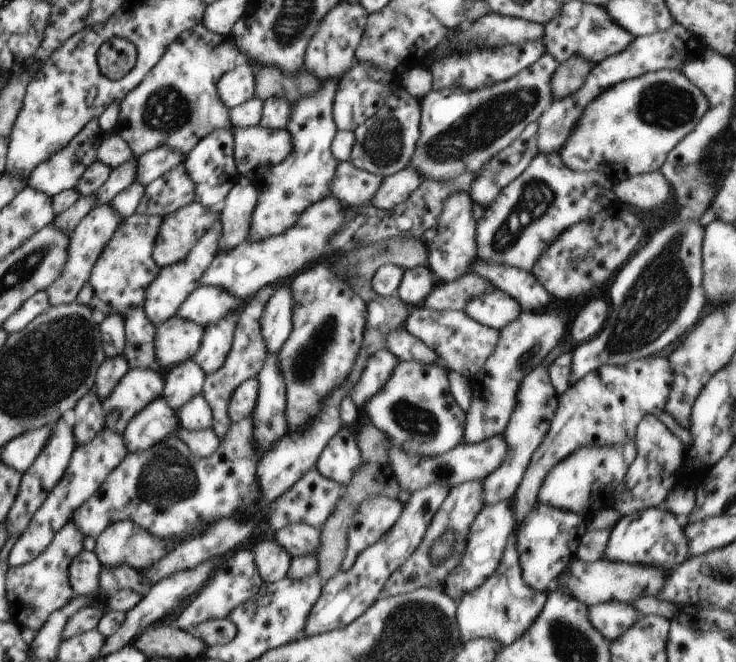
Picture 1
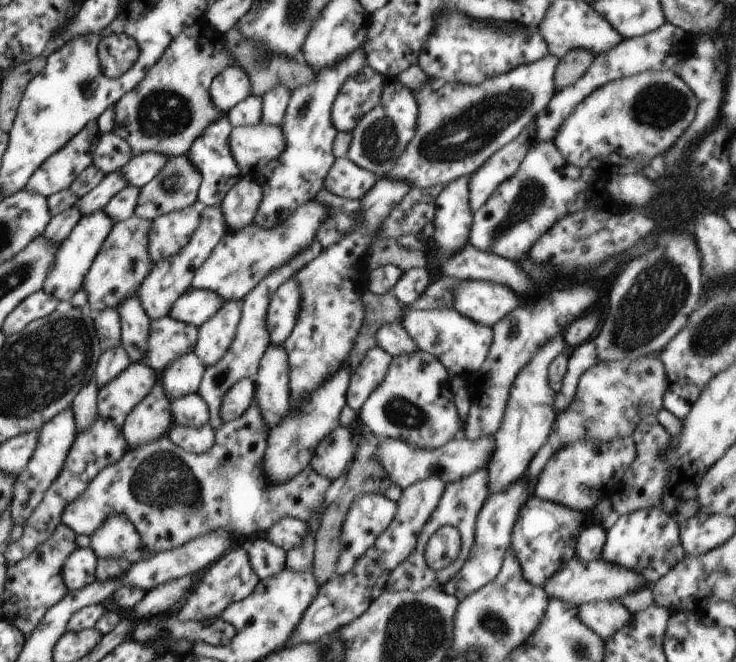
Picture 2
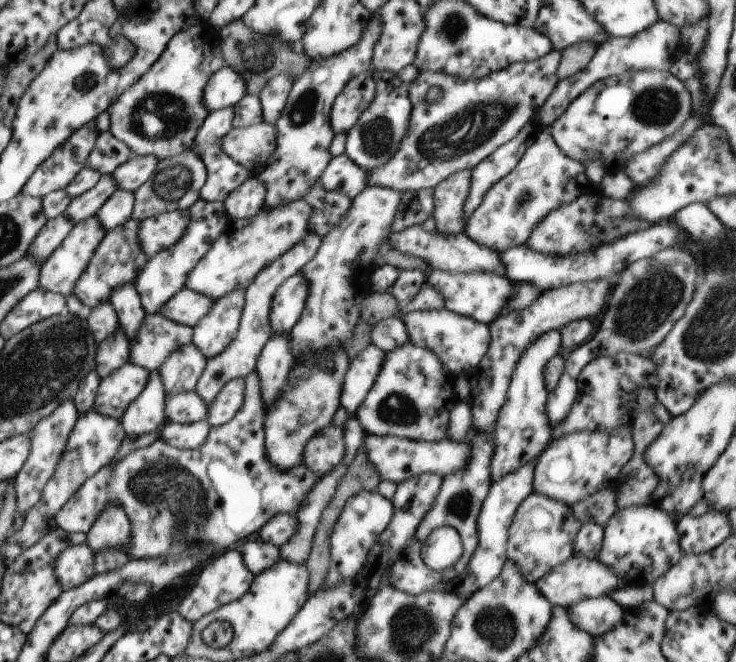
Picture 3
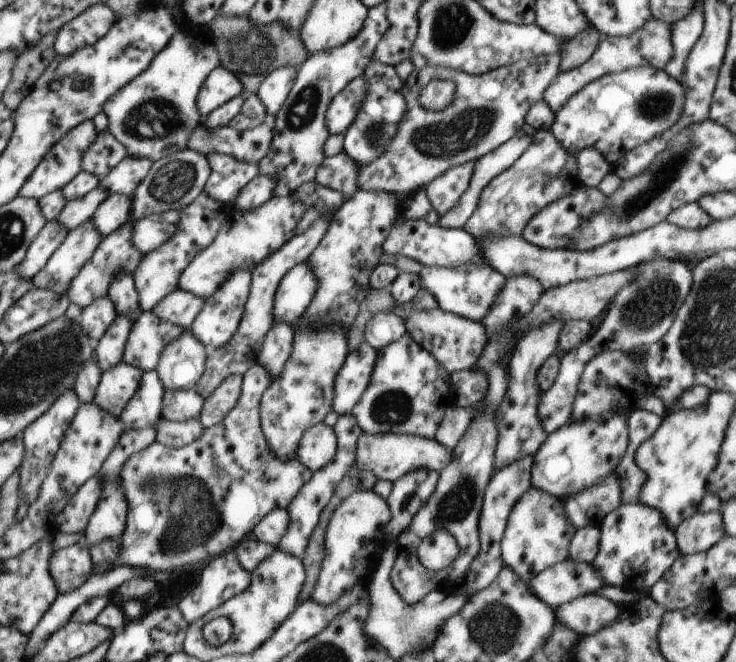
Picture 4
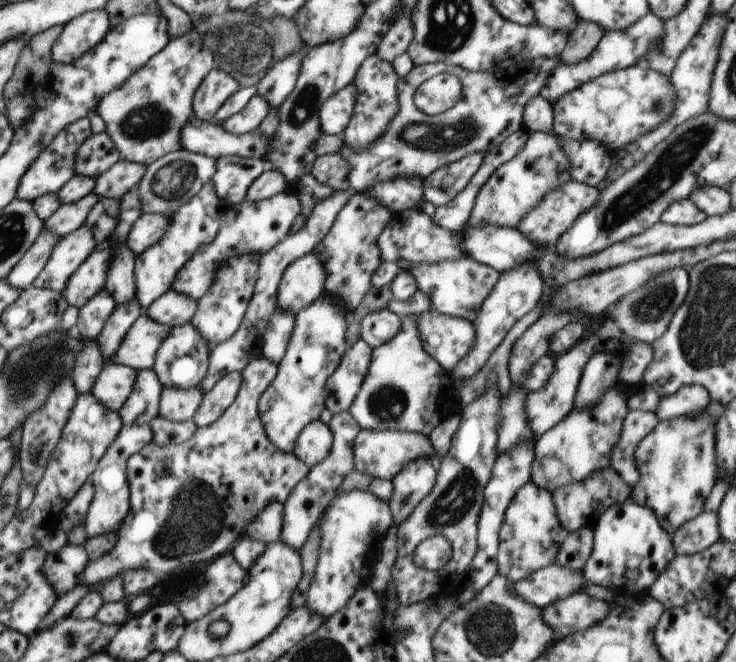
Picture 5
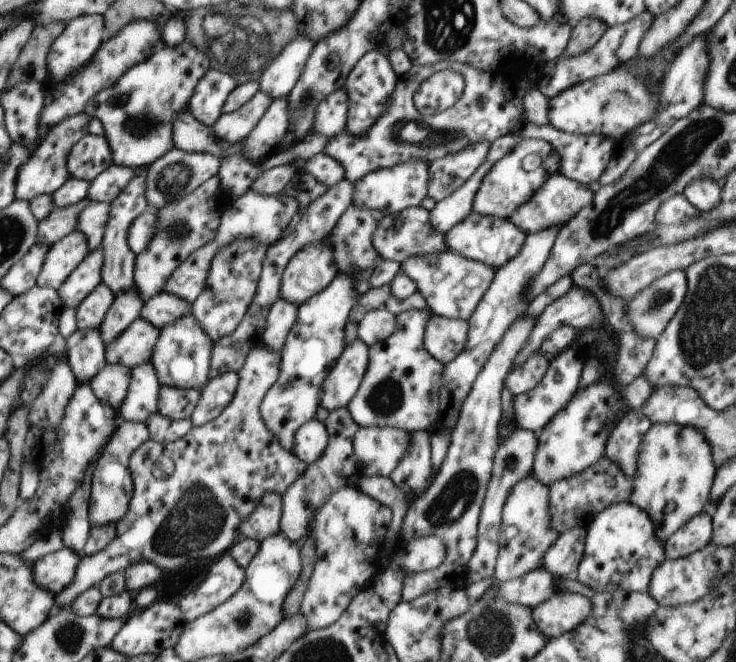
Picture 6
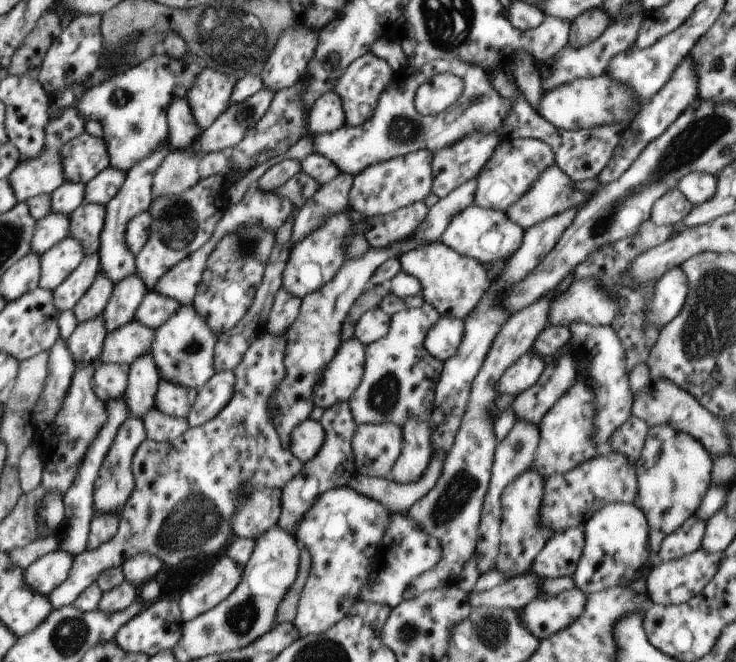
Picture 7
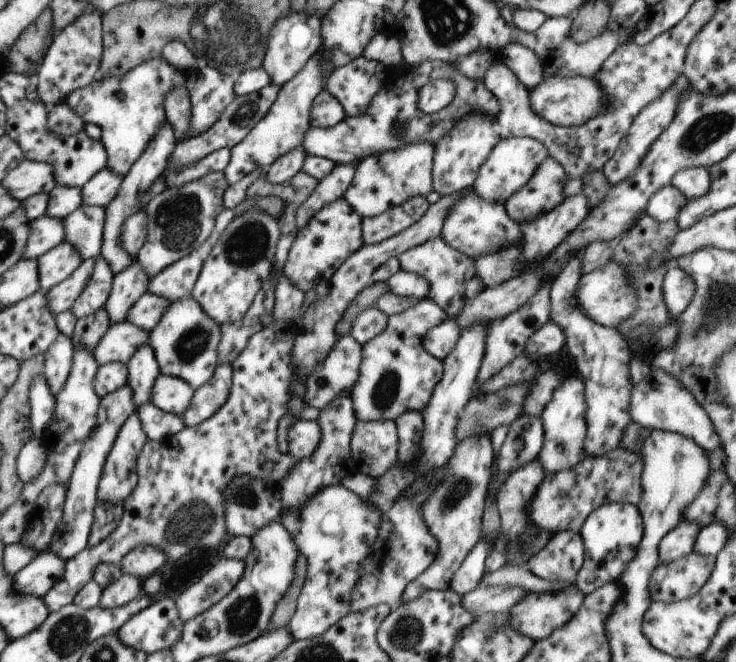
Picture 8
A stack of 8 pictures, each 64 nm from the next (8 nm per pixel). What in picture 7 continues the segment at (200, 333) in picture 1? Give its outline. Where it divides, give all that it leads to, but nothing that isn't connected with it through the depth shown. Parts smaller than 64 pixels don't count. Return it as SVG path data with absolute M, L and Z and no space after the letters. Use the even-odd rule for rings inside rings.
M132 321L106 335L101 362L130 366L137 358L151 352L155 329L140 321Z

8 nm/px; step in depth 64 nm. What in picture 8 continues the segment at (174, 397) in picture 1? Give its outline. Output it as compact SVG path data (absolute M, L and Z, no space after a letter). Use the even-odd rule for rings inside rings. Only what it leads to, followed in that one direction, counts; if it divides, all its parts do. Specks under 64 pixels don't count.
M193 296L174 301L162 320L149 332L149 345L158 361L160 375L182 379L194 390L209 381L216 370L217 346L223 328L200 308Z

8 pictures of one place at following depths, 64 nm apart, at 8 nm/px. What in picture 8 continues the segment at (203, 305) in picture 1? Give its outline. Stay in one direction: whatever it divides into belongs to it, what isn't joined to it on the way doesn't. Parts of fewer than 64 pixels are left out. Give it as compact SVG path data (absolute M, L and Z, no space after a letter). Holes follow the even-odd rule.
M146 291L130 309L127 320L150 332L162 320L171 304L167 298Z

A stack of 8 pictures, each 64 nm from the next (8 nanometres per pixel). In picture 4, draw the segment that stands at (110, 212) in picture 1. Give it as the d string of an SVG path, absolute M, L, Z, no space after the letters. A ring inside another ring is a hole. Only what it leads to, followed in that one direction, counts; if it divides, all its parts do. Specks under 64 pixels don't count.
M91 220L69 230L64 242L50 256L44 269L34 276L31 286L52 290L56 294L67 293L70 282L92 258L102 240L100 232L91 224Z

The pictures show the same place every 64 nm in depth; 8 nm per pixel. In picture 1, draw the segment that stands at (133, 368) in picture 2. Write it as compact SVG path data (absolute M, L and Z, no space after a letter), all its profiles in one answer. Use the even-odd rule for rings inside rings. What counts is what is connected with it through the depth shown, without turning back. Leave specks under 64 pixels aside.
M128 369L108 399L101 400L105 428L122 435L130 420L163 393L164 374L152 369Z

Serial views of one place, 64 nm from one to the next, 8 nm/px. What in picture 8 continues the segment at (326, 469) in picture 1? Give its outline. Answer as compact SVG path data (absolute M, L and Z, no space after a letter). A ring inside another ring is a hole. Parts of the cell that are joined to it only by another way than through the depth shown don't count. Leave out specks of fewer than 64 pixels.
M300 419L287 432L289 453L298 461L308 458L318 446L321 428L317 421Z

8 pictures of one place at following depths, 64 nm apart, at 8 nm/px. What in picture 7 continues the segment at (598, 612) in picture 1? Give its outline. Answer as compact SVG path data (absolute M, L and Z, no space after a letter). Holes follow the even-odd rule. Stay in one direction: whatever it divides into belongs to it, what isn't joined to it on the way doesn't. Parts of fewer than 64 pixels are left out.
M574 587L556 596L541 592L521 610L526 628L540 640L548 638L574 622L586 604L587 595Z

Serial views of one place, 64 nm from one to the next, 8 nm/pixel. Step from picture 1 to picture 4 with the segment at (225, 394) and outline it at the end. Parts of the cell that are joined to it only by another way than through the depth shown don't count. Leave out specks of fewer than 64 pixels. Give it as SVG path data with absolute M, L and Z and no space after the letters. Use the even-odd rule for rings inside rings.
M324 214L322 218L314 220L312 226L306 232L298 232L294 238L290 238L284 246L280 246L276 252L272 252L270 256L266 256L258 266L252 271L252 286L250 288L250 296L245 305L244 314L240 325L238 326L235 336L231 339L228 345L220 346L220 348L207 349L207 364L202 378L196 384L196 392L203 397L203 399L212 396L212 392L222 384L224 378L232 376L232 374L244 375L246 370L256 364L259 353L261 352L262 342L266 338L266 332L272 328L274 319L274 300L277 289L281 284L284 274L300 264L311 259L312 252L318 247L322 238L326 235L330 222L334 218L334 214Z

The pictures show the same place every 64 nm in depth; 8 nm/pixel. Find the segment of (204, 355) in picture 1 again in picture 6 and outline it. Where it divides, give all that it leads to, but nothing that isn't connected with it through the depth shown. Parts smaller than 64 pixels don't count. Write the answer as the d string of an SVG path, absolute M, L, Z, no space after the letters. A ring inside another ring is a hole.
M247 237L230 243L214 255L206 286L191 304L191 314L214 342L225 336L233 337L237 332L254 298L267 248Z

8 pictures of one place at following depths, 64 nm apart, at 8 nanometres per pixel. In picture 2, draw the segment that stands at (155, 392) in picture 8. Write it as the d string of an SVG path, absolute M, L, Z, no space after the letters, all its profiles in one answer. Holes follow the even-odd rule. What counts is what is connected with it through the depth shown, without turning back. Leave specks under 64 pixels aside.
M198 393L170 401L171 415L176 425L200 428L209 422L209 406Z

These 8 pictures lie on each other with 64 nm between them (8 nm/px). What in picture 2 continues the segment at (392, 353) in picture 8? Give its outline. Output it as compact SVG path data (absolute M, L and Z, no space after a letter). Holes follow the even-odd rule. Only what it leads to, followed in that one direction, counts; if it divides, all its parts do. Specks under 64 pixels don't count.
M417 349L412 354L394 356L384 380L360 408L358 421L364 423L366 430L372 432L378 439L402 440L419 448L440 448L450 440L454 440L454 436L462 428L462 420L458 416L450 386L452 386L451 375L432 354Z

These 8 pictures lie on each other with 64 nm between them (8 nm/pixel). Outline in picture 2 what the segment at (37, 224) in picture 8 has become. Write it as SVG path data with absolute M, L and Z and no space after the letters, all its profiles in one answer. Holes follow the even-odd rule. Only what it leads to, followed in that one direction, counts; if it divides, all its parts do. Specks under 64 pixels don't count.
M118 169L107 173L94 190L77 200L76 206L79 208L81 216L92 214L98 209L102 210L115 194L118 194L124 187L128 186L129 182L121 170Z

